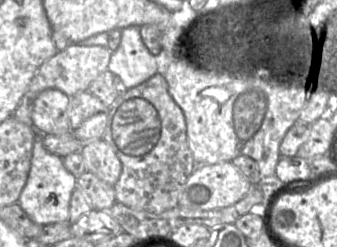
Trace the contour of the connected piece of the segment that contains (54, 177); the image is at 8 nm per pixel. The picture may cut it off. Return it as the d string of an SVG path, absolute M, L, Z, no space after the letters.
M36 131L30 172L17 204L40 226L69 222L70 200L77 187L77 178L63 164L63 158L50 153L43 145L43 134Z

